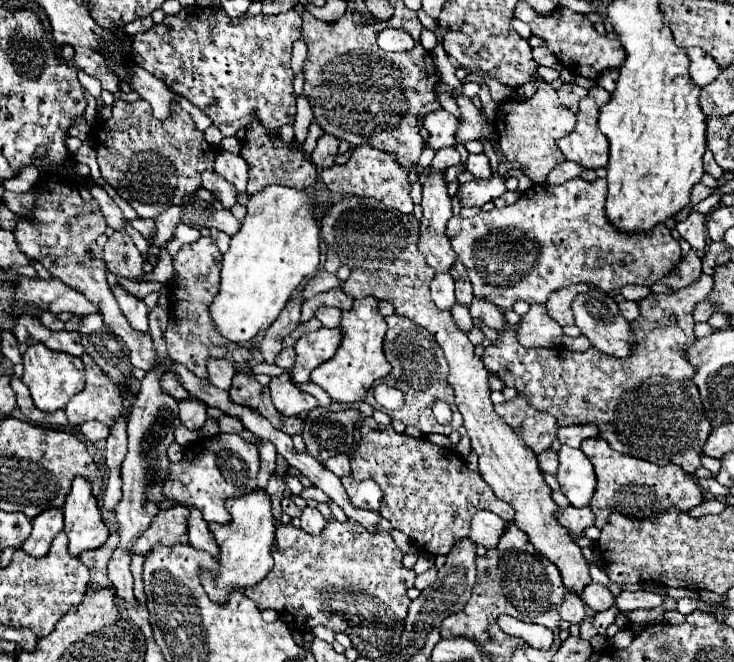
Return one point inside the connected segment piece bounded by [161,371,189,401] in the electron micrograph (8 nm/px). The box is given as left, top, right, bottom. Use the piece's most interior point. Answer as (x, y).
(170, 383)

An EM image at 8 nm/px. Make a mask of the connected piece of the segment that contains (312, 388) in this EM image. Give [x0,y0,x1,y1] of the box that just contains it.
[301,383,333,407]

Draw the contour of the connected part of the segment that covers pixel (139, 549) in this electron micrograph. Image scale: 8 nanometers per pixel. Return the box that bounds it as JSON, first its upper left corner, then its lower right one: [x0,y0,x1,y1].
[131,505,189,553]

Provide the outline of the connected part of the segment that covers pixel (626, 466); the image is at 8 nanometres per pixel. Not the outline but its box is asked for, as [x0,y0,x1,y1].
[581,437,703,529]

